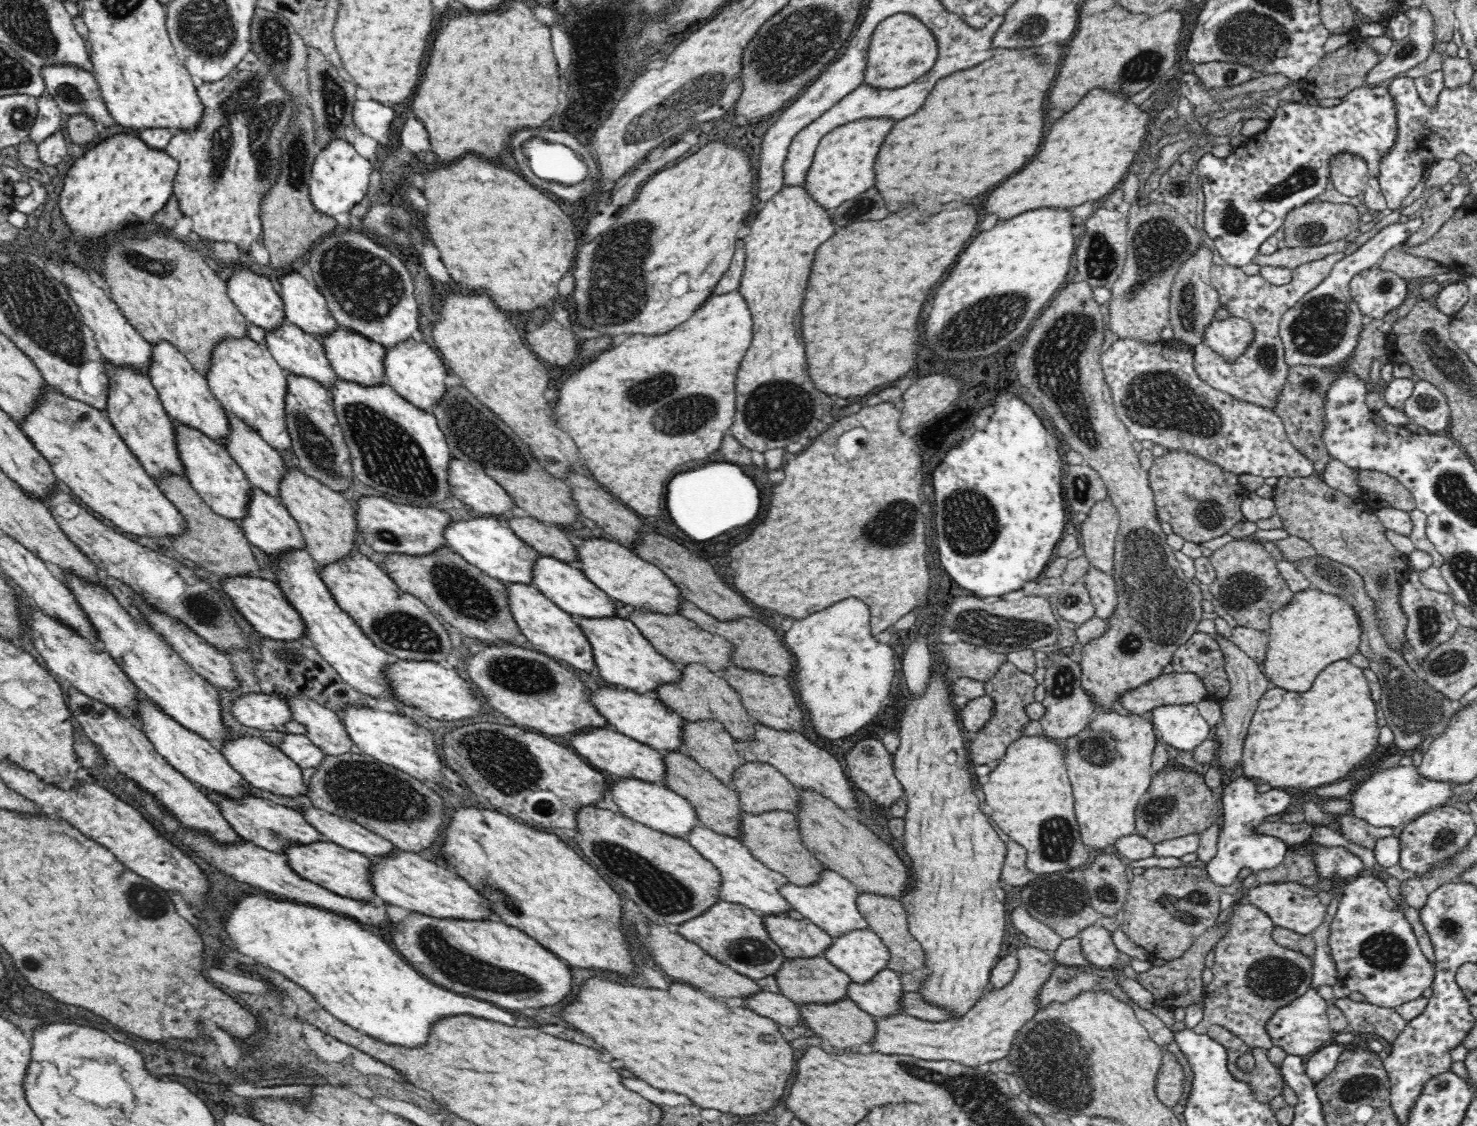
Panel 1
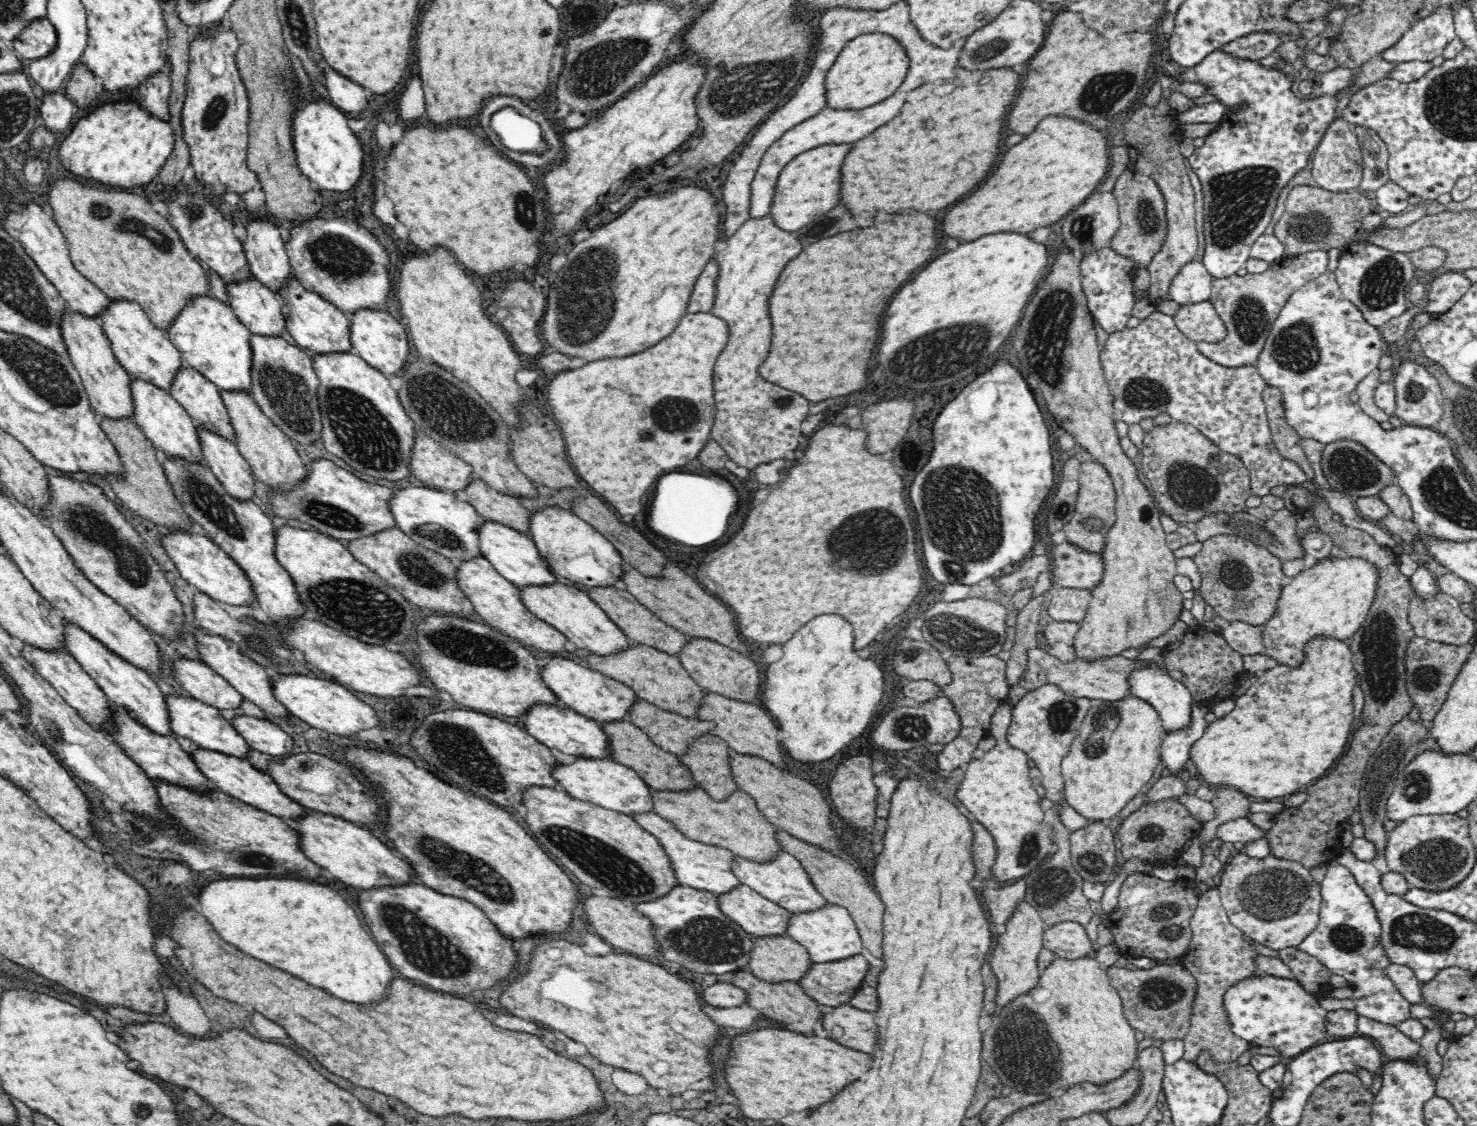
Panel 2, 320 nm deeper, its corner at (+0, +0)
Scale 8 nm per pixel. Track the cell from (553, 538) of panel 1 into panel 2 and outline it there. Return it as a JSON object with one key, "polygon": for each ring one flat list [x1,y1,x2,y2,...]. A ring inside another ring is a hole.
{"polygon":[[478,478,470,480,463,492,465,500,480,517,505,524,521,533,528,533,530,511,520,506,516,497,502,494]]}

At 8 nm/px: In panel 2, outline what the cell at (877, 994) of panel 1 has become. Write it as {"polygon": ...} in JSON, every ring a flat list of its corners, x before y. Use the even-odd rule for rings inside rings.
{"polygon":[[863,955,850,956,834,962,814,963,808,972,796,980,805,994,818,1004,826,1006,846,1005,868,972,868,962]]}

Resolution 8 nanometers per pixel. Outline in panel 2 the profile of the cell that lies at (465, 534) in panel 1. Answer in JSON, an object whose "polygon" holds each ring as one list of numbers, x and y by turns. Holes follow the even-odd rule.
{"polygon":[[412,483,407,485,406,488,397,488,397,490,391,491,390,498,388,498,388,507,394,521,396,521,396,526,424,548,439,552,453,562,481,556,476,530,484,524,484,518,478,515,478,512,468,501,457,500,454,492]]}

